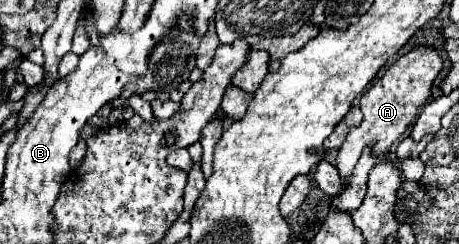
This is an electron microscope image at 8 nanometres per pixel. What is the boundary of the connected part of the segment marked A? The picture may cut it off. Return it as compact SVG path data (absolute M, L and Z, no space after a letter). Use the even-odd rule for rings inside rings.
M425 45L415 47L413 51L399 57L383 73L383 77L375 79L375 83L361 95L359 107L363 111L363 121L349 131L345 143L339 149L337 165L335 165L341 175L343 187L349 187L349 177L353 177L353 167L357 165L361 151L365 147L371 147L373 155L379 157L379 155L385 155L387 149L401 139L407 125L411 125L417 119L421 107L429 101L431 85L433 85L435 77L439 75L441 67L443 67L443 61L435 49L425 47Z

